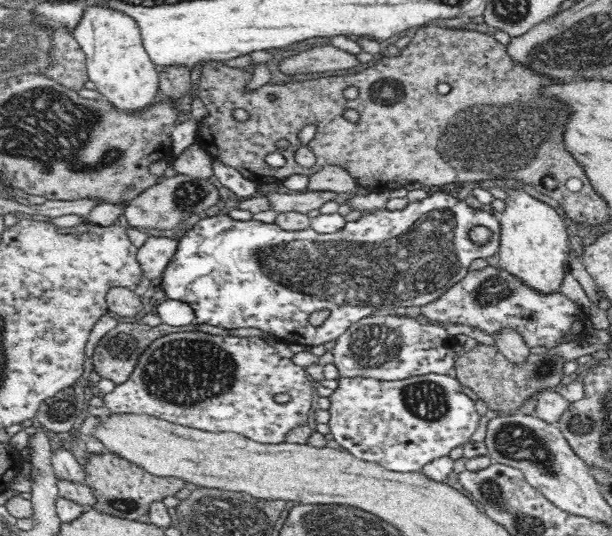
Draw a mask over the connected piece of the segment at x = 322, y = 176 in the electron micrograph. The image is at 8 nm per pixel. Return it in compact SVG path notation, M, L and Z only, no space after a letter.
M329 165L309 177L308 191L328 191L335 195L356 194L358 183L342 165Z

